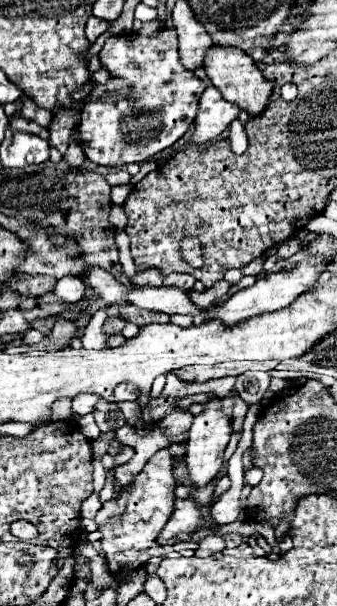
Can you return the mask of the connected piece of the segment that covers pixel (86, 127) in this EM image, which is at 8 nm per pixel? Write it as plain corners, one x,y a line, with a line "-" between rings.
168,27
154,37
108,37
100,51
100,63
110,77
126,79
134,95
132,101
108,97
112,103
106,103
104,97
104,101
88,101
84,105
78,133
84,155
96,165
122,167
128,163
144,163
152,155
172,147
190,129
198,111
198,99
208,85
180,65
176,37
176,29

